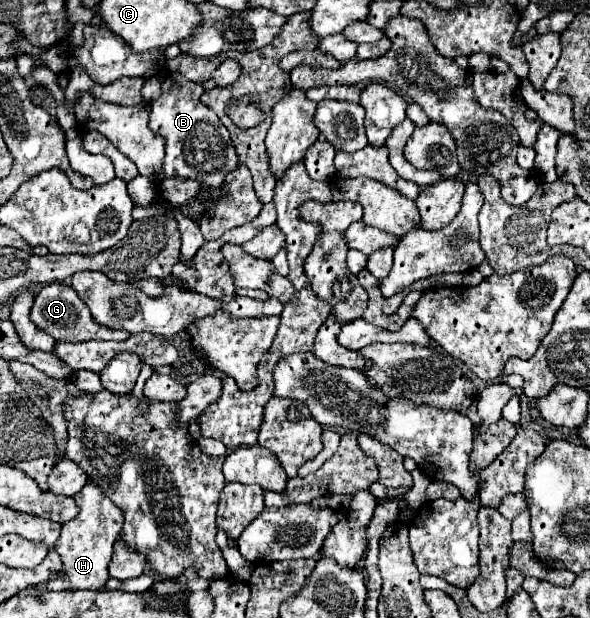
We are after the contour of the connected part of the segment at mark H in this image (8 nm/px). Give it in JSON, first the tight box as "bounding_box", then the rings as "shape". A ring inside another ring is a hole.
{"bounding_box":[30,484,122,592],"shape":[[[86,484],[76,496],[74,496],[76,506],[80,508],[78,516],[72,518],[70,522],[62,524],[62,532],[58,538],[58,554],[62,558],[62,572],[56,572],[50,576],[50,580],[46,580],[44,584],[36,584],[30,588],[36,588],[38,592],[48,592],[48,590],[100,590],[108,576],[108,562],[112,556],[112,544],[118,540],[118,532],[122,530],[122,510],[118,510],[108,496],[102,496],[102,490],[96,484]]]}

